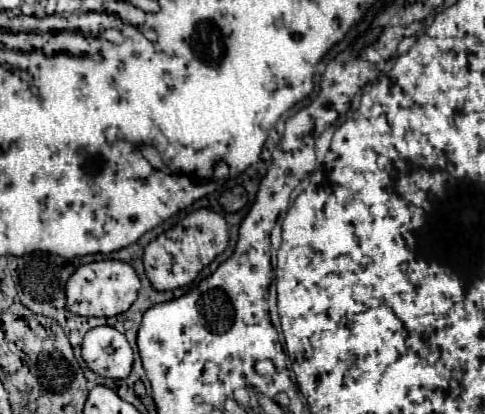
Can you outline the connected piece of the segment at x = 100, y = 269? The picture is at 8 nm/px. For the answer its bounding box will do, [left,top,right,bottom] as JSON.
[65,260,139,316]

